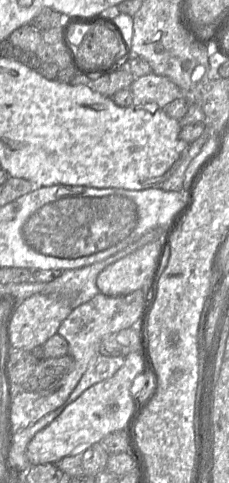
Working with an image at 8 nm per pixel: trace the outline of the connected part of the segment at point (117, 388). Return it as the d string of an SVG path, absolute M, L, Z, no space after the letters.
M131 352L125 356L123 366L112 377L89 387L50 424L33 436L26 448L30 464L56 464L64 457L101 442L112 432L124 429L127 431L140 408L131 396L130 388L135 377L144 370L145 360L140 352Z

